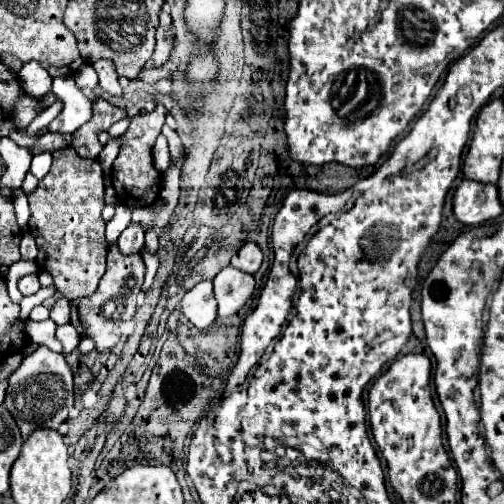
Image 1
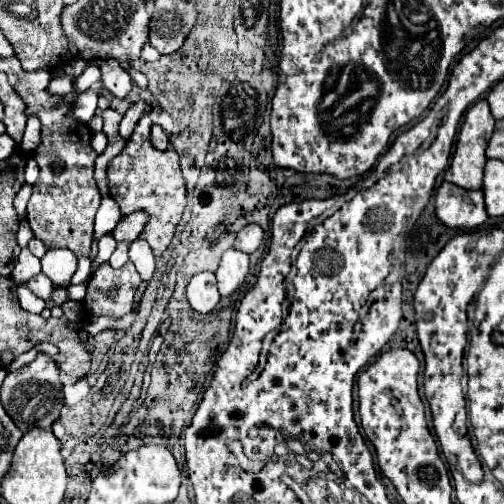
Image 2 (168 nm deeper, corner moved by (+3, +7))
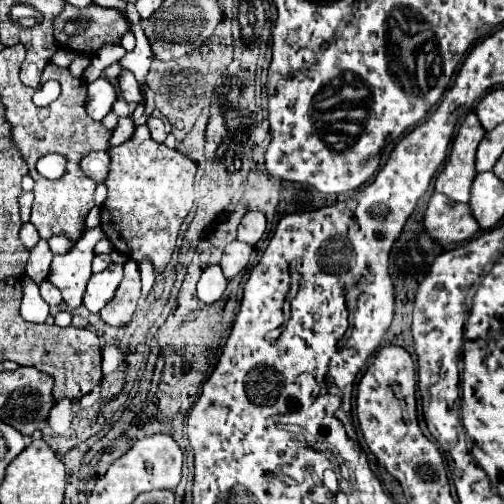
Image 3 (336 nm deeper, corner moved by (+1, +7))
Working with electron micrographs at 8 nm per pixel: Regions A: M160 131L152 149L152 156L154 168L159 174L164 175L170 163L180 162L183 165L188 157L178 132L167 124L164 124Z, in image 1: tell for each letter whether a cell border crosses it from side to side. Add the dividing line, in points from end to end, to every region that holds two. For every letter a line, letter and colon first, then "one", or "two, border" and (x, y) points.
A: two, border (160, 133), (167, 141), (170, 162)

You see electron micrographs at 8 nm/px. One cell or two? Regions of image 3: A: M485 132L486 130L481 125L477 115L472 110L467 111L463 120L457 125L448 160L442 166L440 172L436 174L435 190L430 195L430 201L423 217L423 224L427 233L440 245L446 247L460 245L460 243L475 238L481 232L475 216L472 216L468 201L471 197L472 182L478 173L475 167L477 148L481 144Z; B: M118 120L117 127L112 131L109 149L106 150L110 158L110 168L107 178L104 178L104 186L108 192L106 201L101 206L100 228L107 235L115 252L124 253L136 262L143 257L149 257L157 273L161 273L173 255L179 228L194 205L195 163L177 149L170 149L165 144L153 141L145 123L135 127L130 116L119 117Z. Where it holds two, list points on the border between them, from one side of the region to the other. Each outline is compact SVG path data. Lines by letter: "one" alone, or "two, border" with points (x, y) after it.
A: two, border (434, 192), (443, 192), (452, 200), (467, 203)
B: two, border (136, 127), (127, 140), (114, 147), (110, 146)

